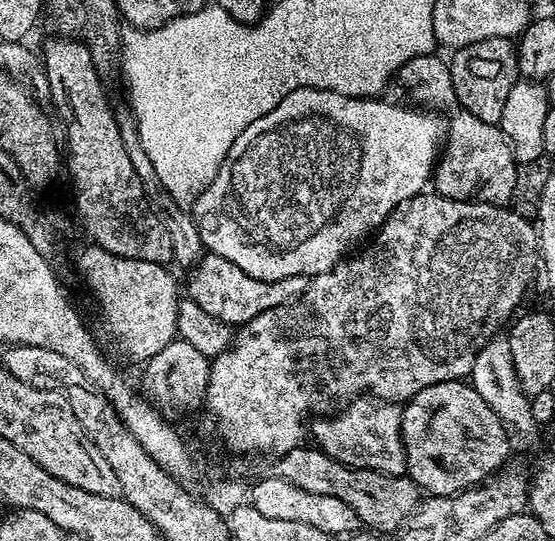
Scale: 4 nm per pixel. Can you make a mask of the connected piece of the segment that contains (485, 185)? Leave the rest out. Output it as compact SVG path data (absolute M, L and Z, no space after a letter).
M438 54L417 56L404 66L400 66L400 70L396 74L396 80L397 83L402 83L410 91L411 98L415 100L411 101L415 105L425 106L430 110L441 110L443 113L451 111L450 116L448 115L444 147L440 153L438 163L434 165L433 191L440 196L447 196L453 200L475 200L477 204L509 205L514 198L519 163L512 154L508 138L502 133L502 129L497 124L480 122L480 118L476 118L476 114L468 114L468 110L458 107L456 90L452 86L449 63L445 59L441 60Z

